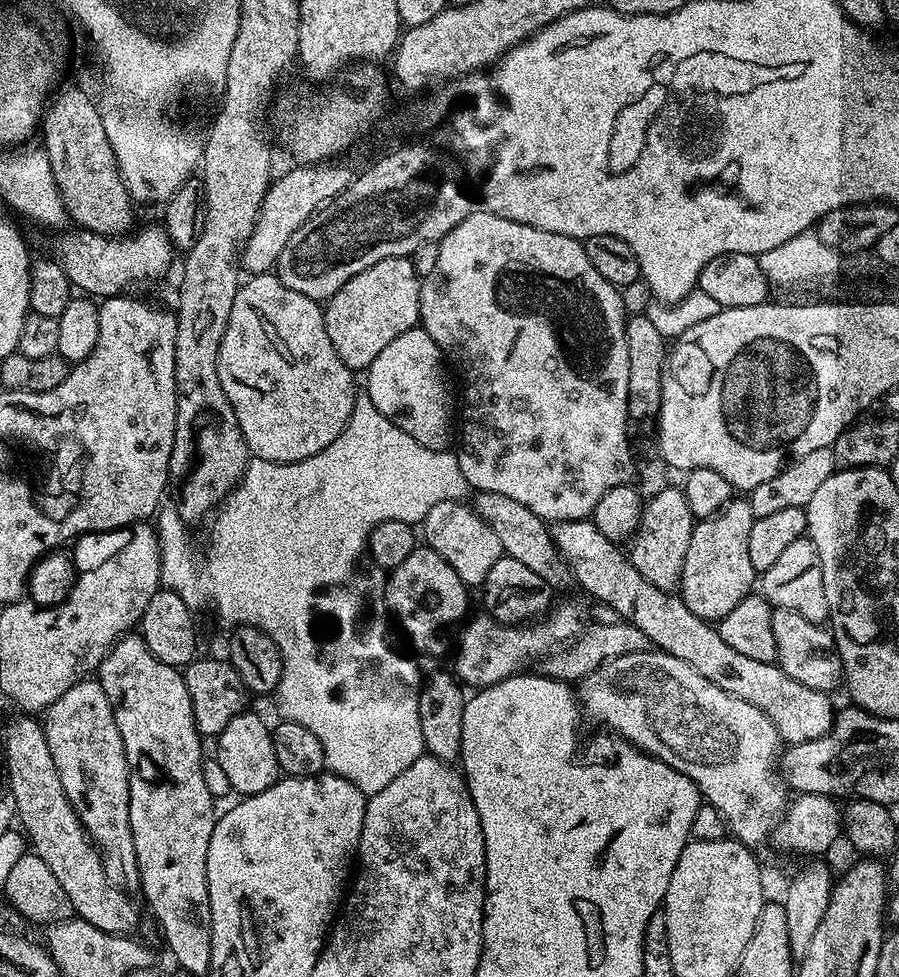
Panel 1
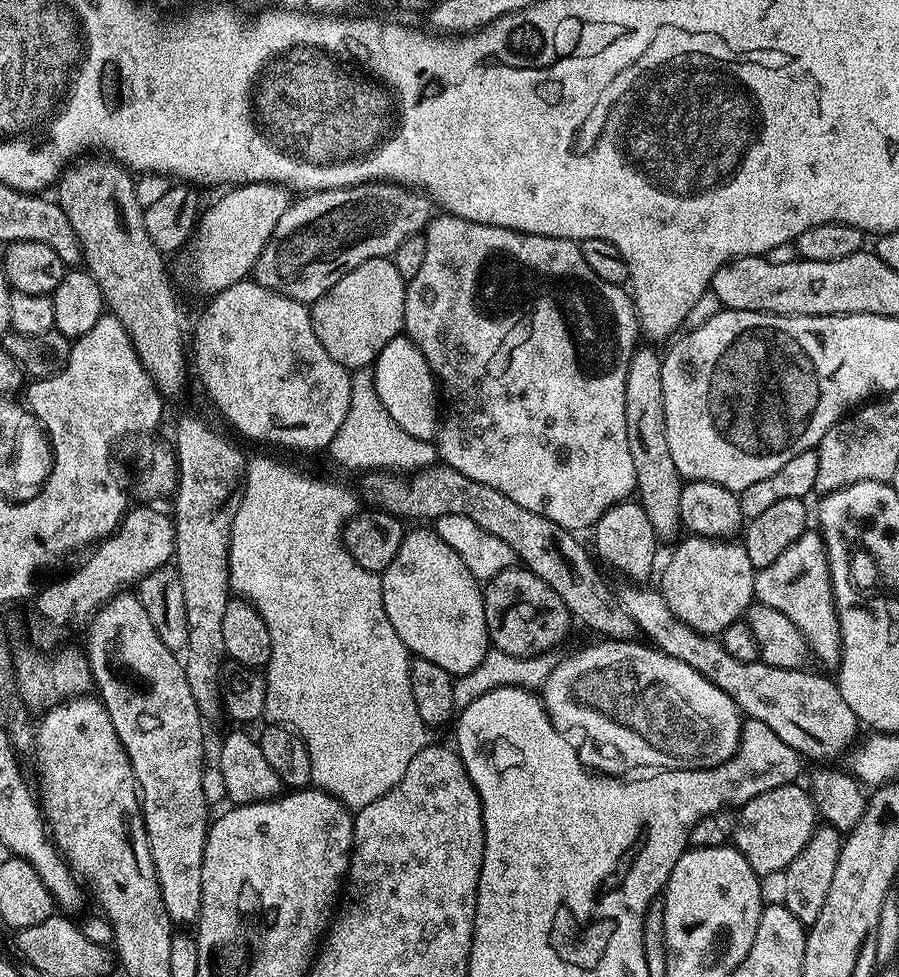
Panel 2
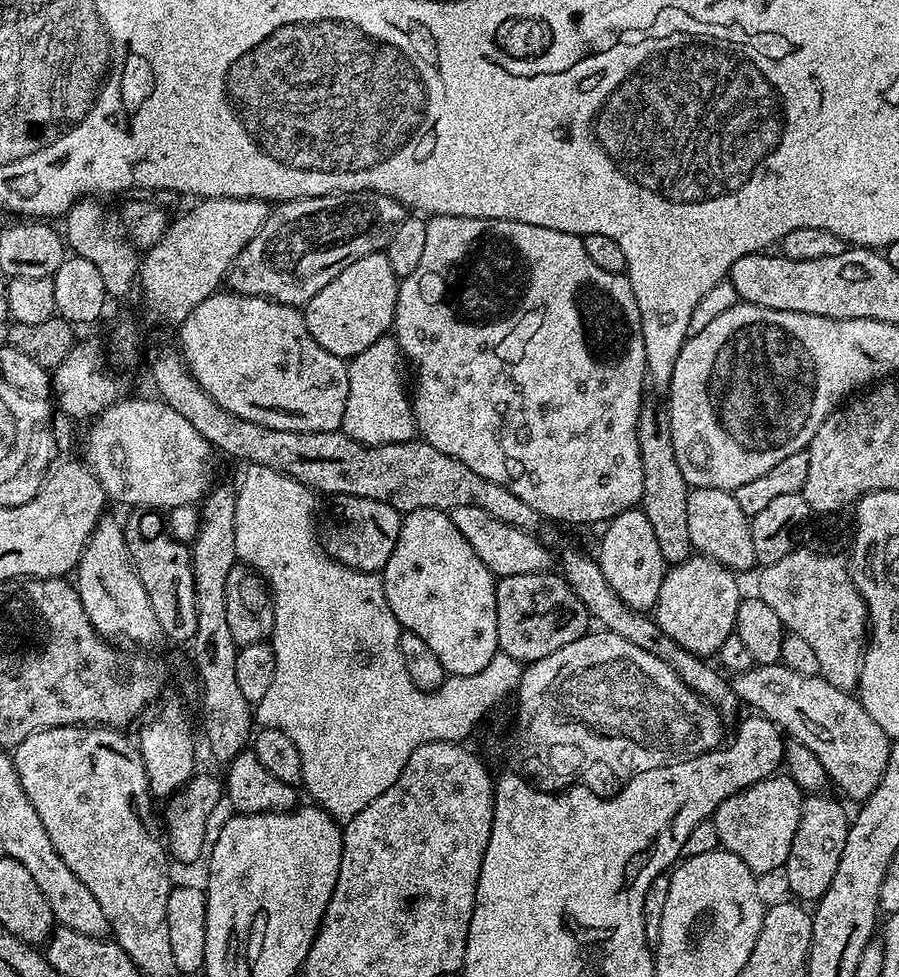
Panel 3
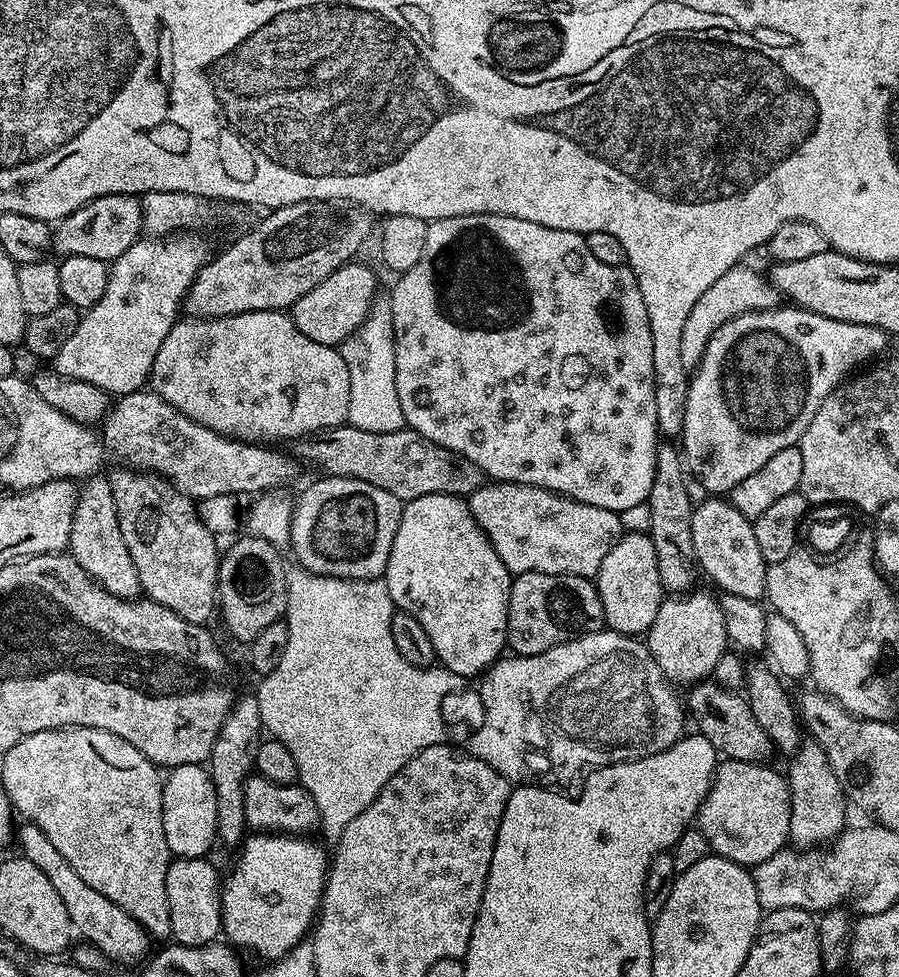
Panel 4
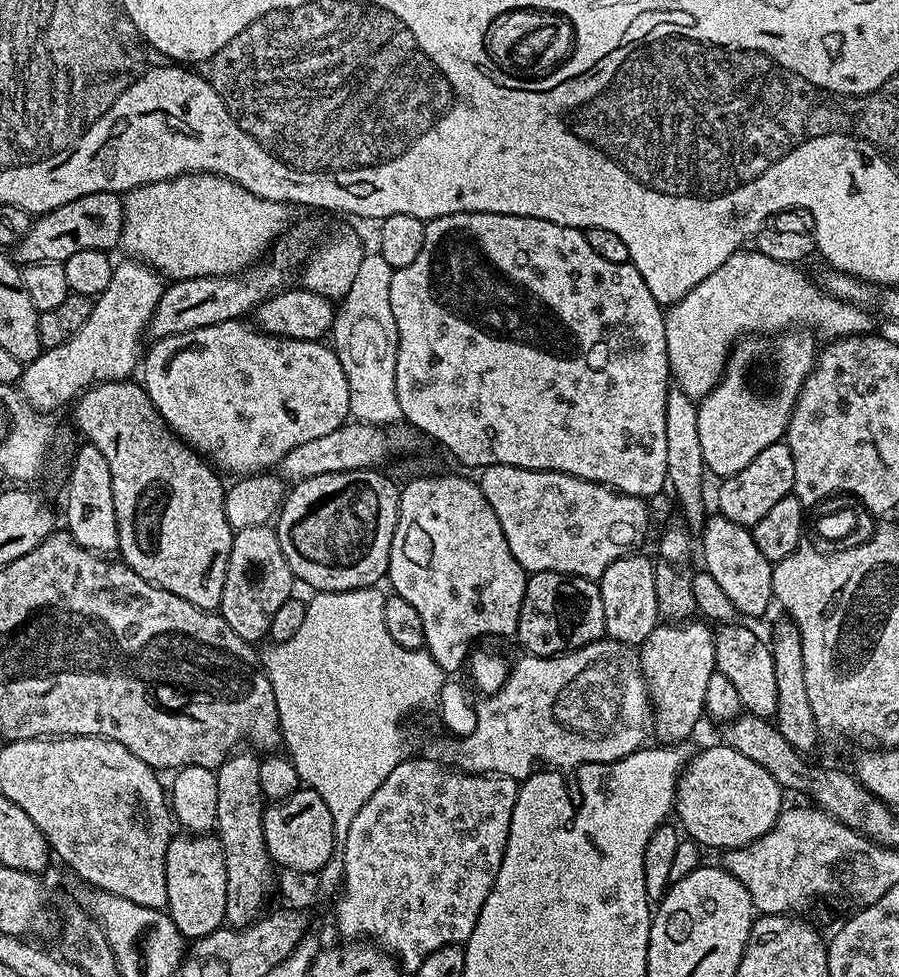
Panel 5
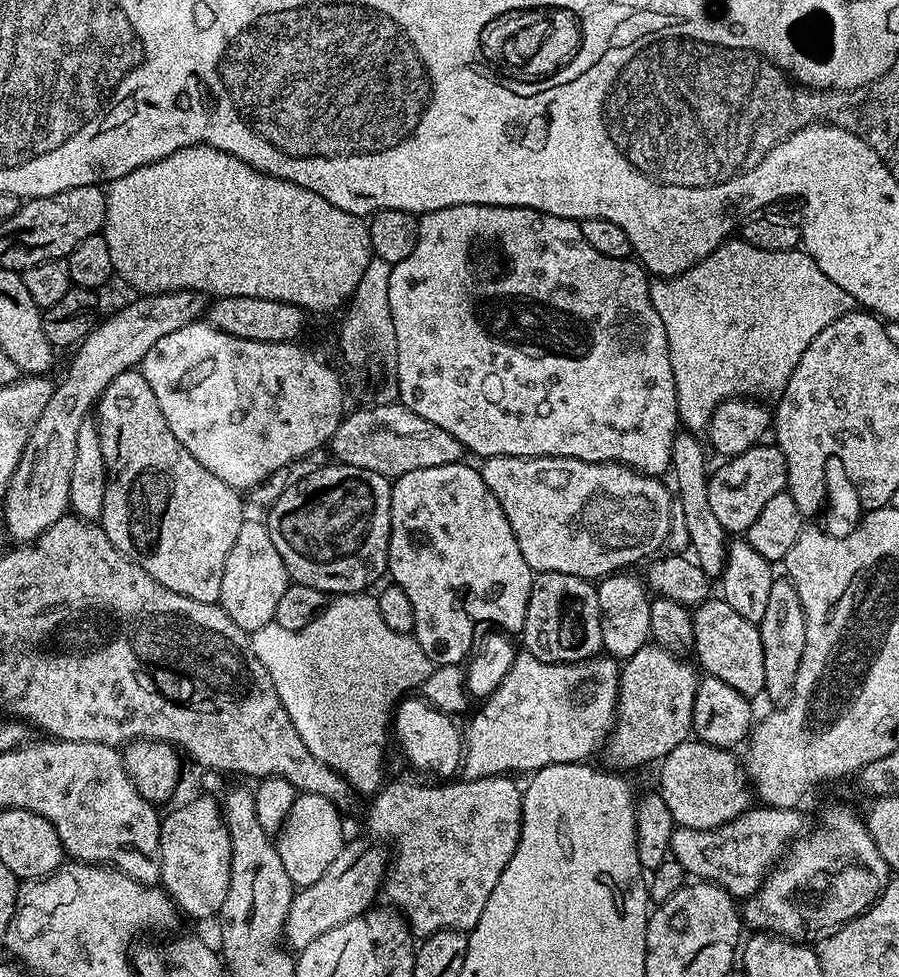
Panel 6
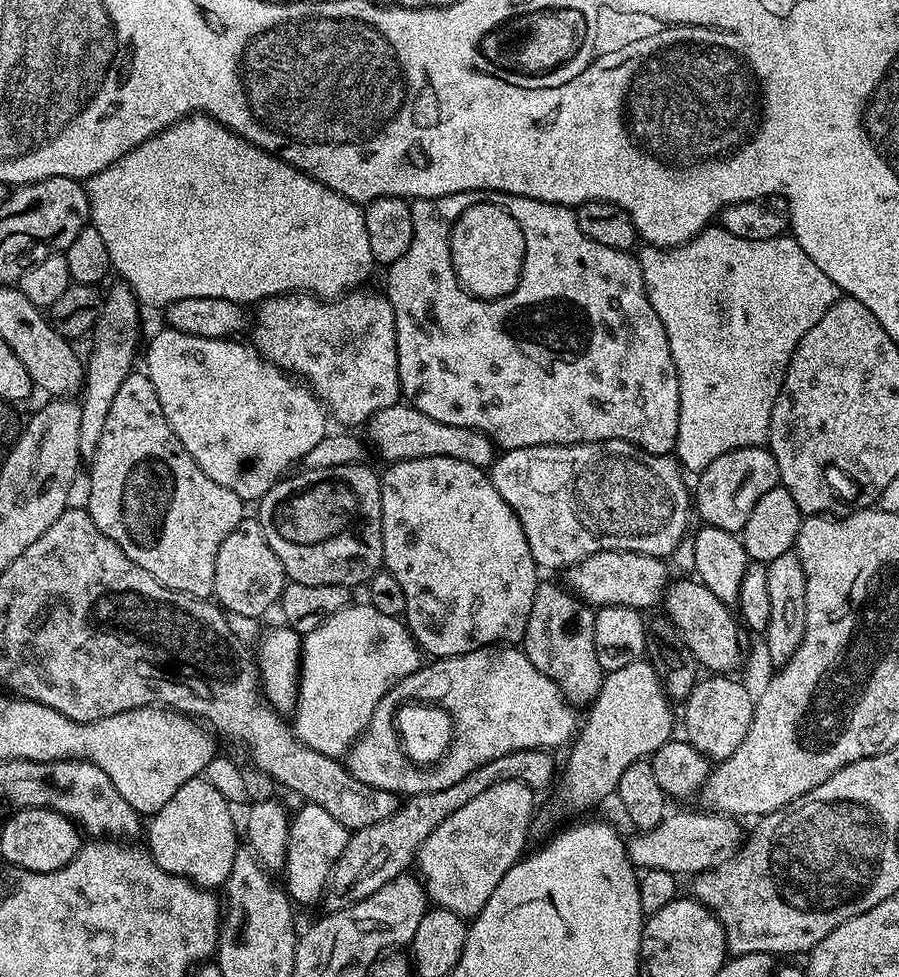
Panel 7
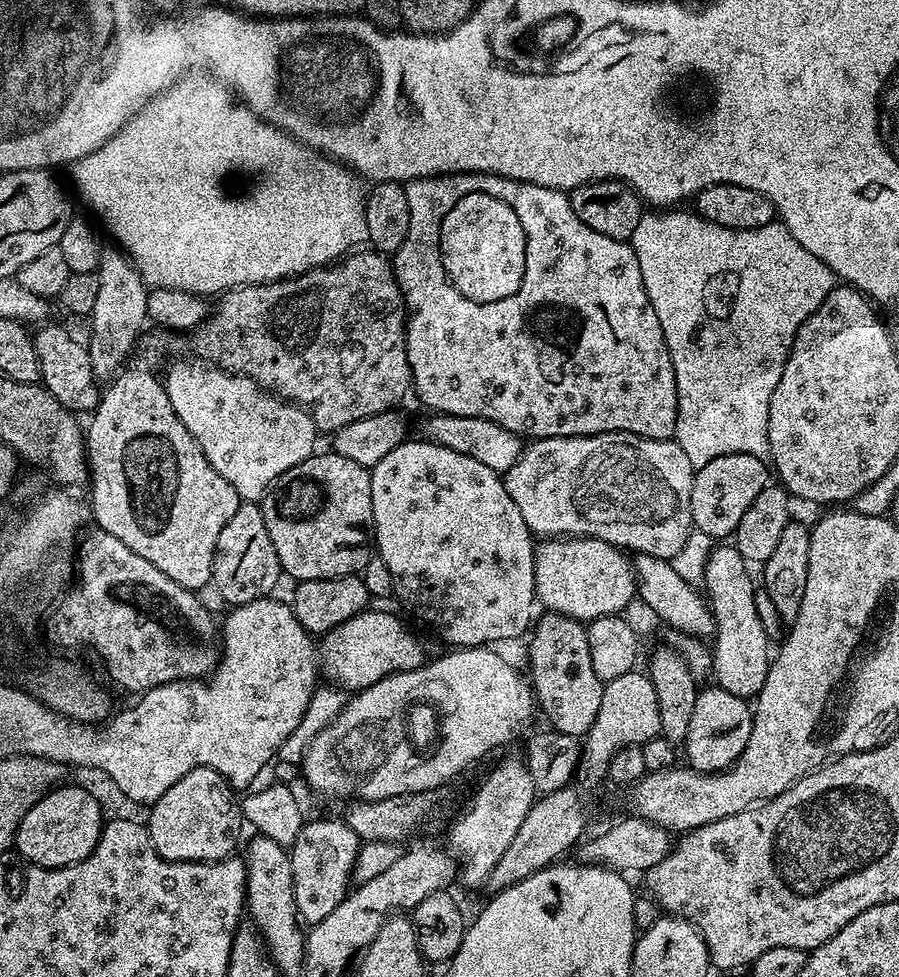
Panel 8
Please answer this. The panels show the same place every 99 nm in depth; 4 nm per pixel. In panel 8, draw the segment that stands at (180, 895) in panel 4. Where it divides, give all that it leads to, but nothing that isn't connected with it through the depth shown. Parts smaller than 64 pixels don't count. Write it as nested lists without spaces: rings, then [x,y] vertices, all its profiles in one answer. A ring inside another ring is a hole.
[[[213,768],[190,770],[186,778],[178,778],[147,812],[150,842],[154,842],[154,850],[162,858],[174,862],[210,862],[226,860],[237,851],[236,839],[242,825],[241,801],[232,785]]]

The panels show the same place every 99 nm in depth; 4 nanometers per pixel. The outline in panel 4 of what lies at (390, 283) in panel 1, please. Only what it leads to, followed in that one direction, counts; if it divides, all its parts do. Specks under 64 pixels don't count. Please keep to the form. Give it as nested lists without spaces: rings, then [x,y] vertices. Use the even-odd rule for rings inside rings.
[[[349,262],[334,270],[330,278],[318,282],[318,286],[310,290],[310,294],[302,294],[302,298],[292,304],[290,315],[294,326],[298,326],[298,330],[302,330],[306,338],[339,346],[344,343],[346,337],[354,334],[354,330],[358,330],[358,326],[362,326],[366,314],[372,308],[372,301],[378,295],[378,289],[375,270],[356,263]]]

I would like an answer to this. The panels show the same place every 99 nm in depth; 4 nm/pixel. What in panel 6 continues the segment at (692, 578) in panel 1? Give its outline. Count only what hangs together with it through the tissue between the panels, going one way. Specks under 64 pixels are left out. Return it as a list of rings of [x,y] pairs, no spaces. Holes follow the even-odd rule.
[[[649,642],[642,646],[642,650],[638,650],[638,654],[623,661],[616,699],[616,723],[612,725],[612,735],[602,748],[603,763],[609,769],[628,770],[624,768],[655,765],[666,754],[670,754],[674,746],[693,735],[697,669],[691,663],[688,665],[686,661],[679,660],[672,652],[675,651]]]

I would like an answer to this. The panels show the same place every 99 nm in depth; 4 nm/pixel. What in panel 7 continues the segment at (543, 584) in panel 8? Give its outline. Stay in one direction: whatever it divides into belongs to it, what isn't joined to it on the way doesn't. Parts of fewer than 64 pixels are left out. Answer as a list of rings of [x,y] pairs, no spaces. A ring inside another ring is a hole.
[[[601,552],[588,556],[567,569],[567,587],[586,604],[596,608],[626,606],[637,610],[652,608],[661,603],[670,583],[669,565],[659,556],[644,556],[641,552]]]

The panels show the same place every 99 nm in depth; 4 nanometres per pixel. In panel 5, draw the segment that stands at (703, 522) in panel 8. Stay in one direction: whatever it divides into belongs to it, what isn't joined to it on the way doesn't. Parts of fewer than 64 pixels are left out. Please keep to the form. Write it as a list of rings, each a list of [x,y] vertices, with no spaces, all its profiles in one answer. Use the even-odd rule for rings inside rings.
[[[787,442],[771,444],[745,466],[738,474],[723,477],[719,481],[720,489],[716,492],[716,504],[719,515],[730,518],[730,522],[738,522],[743,528],[751,530],[758,518],[770,511],[781,498],[793,495],[794,486],[794,454],[790,454]]]

